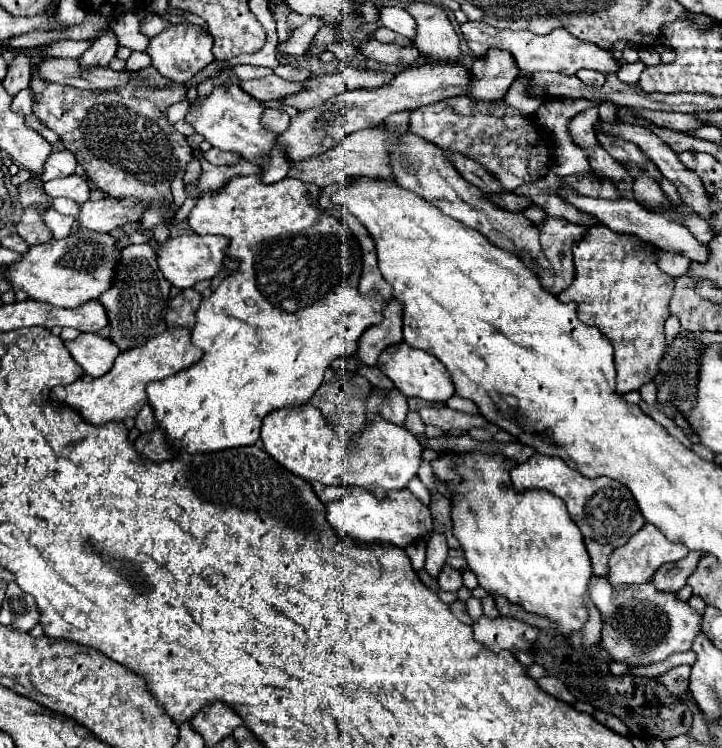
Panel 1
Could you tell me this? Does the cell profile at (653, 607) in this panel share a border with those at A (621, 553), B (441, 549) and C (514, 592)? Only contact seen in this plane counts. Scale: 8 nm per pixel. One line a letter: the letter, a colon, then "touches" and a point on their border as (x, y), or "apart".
A: touches (625, 585)
B: apart
C: touches (588, 584)

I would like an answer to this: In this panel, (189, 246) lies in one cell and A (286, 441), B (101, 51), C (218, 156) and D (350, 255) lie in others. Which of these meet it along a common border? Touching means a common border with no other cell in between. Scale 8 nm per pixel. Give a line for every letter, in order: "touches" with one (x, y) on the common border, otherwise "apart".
A: apart
B: apart
C: apart
D: touches (216, 234)

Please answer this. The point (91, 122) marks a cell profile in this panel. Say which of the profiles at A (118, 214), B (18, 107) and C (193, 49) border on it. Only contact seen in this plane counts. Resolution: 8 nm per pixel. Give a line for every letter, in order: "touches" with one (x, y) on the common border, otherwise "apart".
A: touches (130, 197)
B: touches (34, 99)
C: touches (181, 83)

